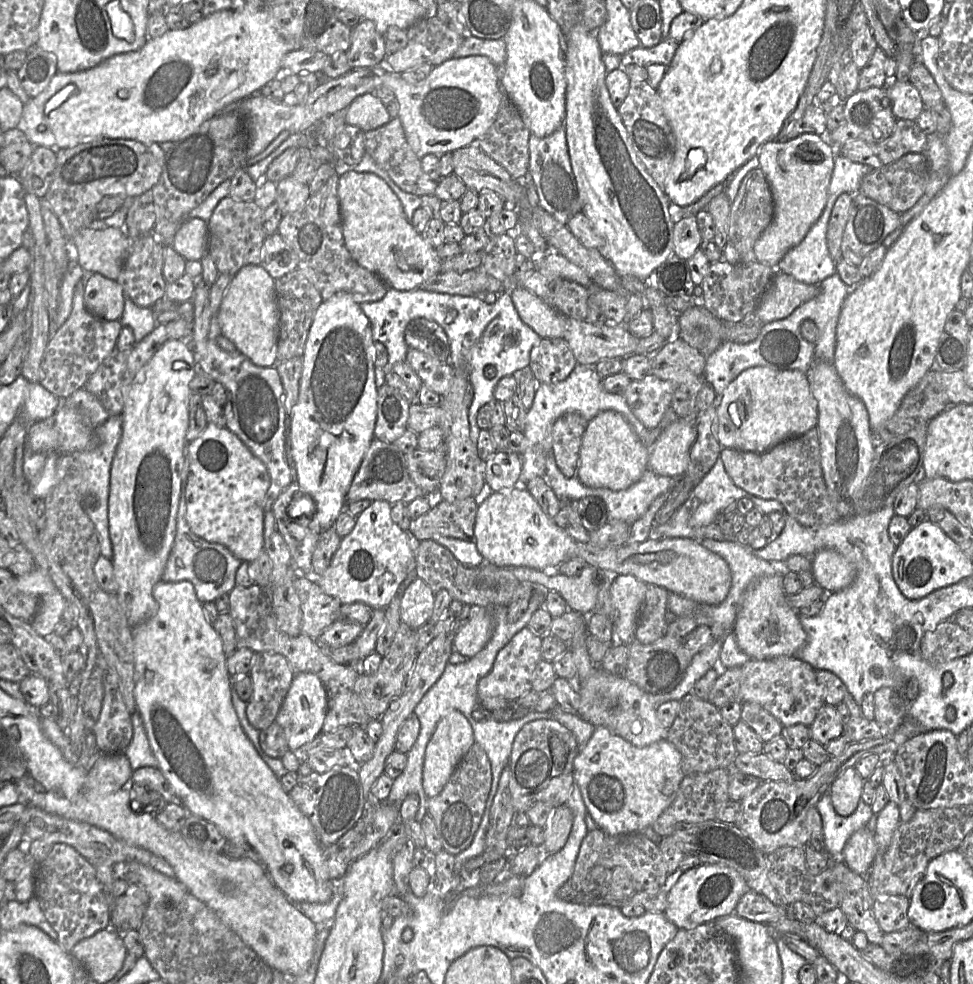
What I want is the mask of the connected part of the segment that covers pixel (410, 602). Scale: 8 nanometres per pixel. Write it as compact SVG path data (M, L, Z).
M416 577L401 598L400 615L404 624L418 629L430 619L434 608L435 592L421 578Z

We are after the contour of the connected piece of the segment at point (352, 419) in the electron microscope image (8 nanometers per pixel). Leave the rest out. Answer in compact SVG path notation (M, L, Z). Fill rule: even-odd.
M338 292L330 297L328 300L325 300L321 303L315 313L312 325L310 327L305 350L302 357L303 370L300 379L298 402L293 407L293 410L290 414L292 455L297 468L296 481L298 482L302 492L311 496L315 501L316 512L312 516L312 519L314 522L317 522L318 526L323 532L324 530L332 528L338 516L343 510L346 509L346 494L351 486L356 472L359 469L363 457L370 446L371 441L375 438L374 429L377 419L378 387L376 385L375 374L374 339L372 336L372 329L368 317L363 313L360 305L353 300L350 294L346 292Z

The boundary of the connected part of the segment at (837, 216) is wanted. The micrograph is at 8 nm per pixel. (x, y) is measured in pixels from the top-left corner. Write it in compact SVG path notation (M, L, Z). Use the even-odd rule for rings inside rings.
M841 194L836 199L829 218L826 233L827 247L830 256L835 263L842 260L841 243L845 226L848 221L851 203L851 194Z

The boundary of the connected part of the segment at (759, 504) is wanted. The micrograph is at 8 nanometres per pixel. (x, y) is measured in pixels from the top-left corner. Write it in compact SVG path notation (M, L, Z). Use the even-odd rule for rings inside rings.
M718 457L711 470L692 490L686 502L677 509L671 518L662 525L652 525L649 539L695 538L695 531L698 528L714 523L717 515L723 512L729 504L742 498L751 500L754 507L758 508L764 515L769 515L773 512L784 512L784 507L779 501L762 499L737 487L725 471L723 461Z

